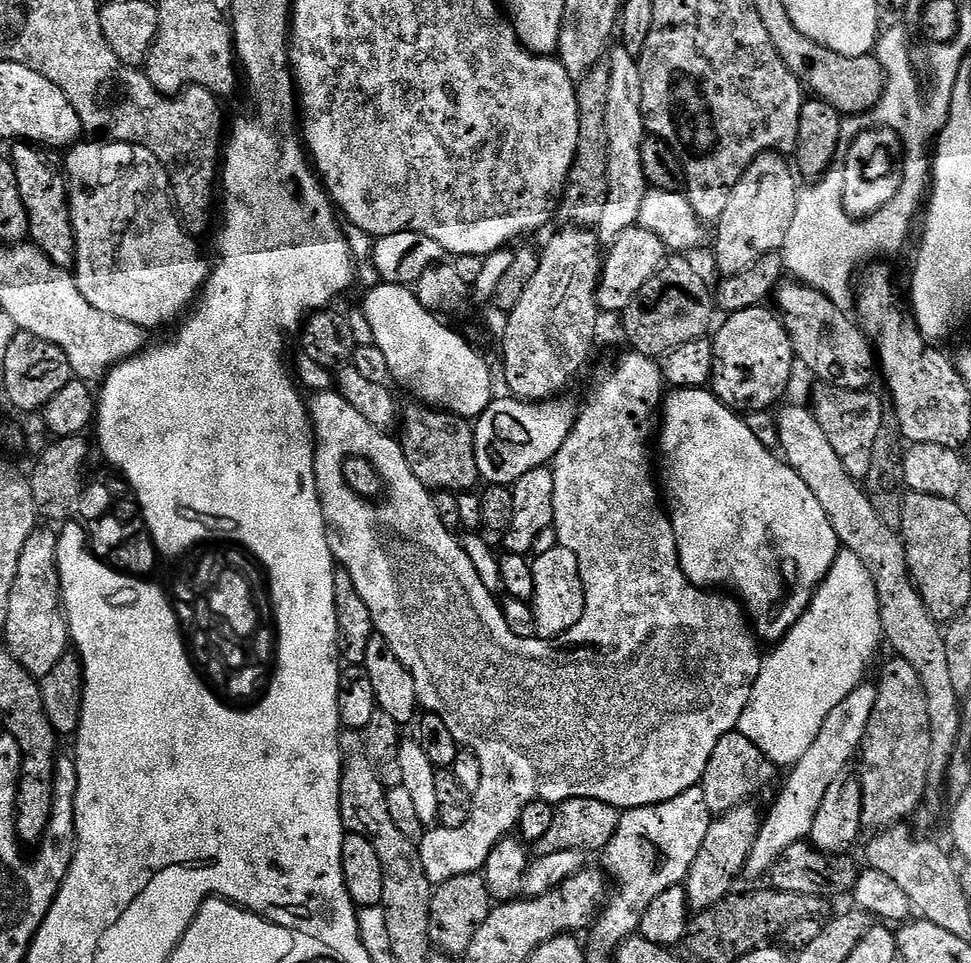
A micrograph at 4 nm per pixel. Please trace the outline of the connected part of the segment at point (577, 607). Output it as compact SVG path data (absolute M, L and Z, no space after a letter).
M559 546L548 548L532 564L532 596L530 595L536 636L549 642L563 637L579 625L586 606L578 558Z

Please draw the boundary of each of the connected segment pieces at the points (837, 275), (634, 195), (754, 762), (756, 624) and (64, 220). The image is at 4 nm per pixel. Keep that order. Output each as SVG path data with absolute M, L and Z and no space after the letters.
M851 113L845 115L840 122L839 146L835 152L833 163L838 166L829 168L826 173L819 177L808 187L800 188L798 202L795 203L795 212L793 221L790 222L790 229L786 234L786 242L781 249L781 256L784 260L785 269L793 274L799 283L810 285L812 288L818 289L824 296L830 298L832 302L839 308L848 310L854 304L854 281L857 270L865 263L865 260L871 259L872 255L880 252L892 252L900 249L906 242L912 222L917 214L919 215L922 201L927 195L931 183L931 155L924 152L924 168L920 168L920 188L916 188L916 192L912 192L912 196L904 196L904 188L908 188L908 184L912 184L912 176L908 176L908 164L904 160L900 164L900 173L898 176L898 188L895 194L884 206L880 207L877 212L871 216L862 219L855 218L847 213L843 205L844 194L844 169L840 167L846 163L849 150L859 135L871 127L871 115L869 113Z
M623 46L613 47L606 63L609 70L612 71L610 74L610 98L606 100L608 197L606 206L602 206L598 235L601 241L611 242L618 238L618 234L622 234L622 230L637 227L642 202L650 190L650 185L644 176L642 162L642 146L646 137L646 129L642 114L640 65L637 57L626 51Z
M739 730L723 735L710 756L700 783L711 815L721 815L738 805L749 803L754 799L752 797L773 784L776 772L777 765L762 755L754 742L750 742Z
M707 387L703 388L677 388L669 391L662 400L662 420L664 416L664 425L658 428L658 444L660 440L660 456L658 452L658 480L662 485L662 496L666 501L666 511L668 517L672 520L672 529L677 538L677 554L680 556L680 566L685 572L686 578L691 584L697 588L705 590L716 590L727 582L728 578L732 578L732 548L770 548L770 532L774 534L774 542L780 544L780 556L782 558L780 566L774 568L776 572L776 584L768 584L766 590L762 594L746 594L739 596L738 599L754 629L755 635L761 641L772 640L771 642L779 642L784 635L791 630L792 627L807 610L812 602L813 593L823 583L825 576L830 571L836 555L840 553L842 545L840 539L834 534L834 526L830 526L830 518L826 518L826 510L822 510L822 502L818 502L818 498L814 498L814 490L810 490L810 486L806 486L806 482L802 482L802 478L790 465L788 461L776 456L752 433L752 428L747 424L747 419L741 418L733 409L726 407L715 394Z
M20 142L10 153L10 159L16 165L18 190L28 215L28 230L31 243L41 252L46 253L60 268L71 269L76 263L76 239L72 229L72 219L68 209L68 190L65 177L60 177L48 165L44 156L39 156L37 149L27 142Z

